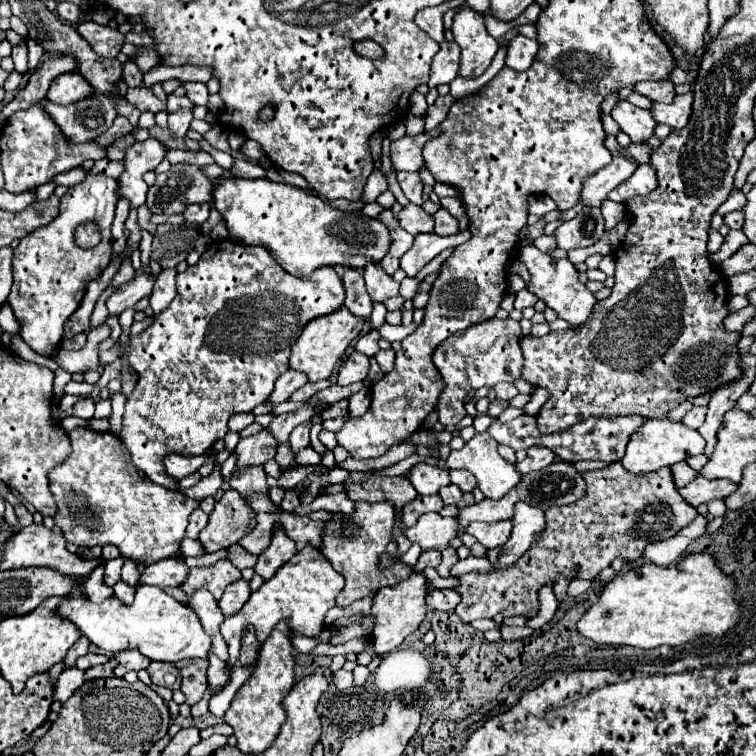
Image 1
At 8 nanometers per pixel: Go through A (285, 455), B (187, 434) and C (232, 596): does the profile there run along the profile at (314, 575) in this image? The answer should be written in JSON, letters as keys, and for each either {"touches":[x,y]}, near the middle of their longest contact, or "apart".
{"A":"apart","B":"apart","C":{"touches":[241,607]}}

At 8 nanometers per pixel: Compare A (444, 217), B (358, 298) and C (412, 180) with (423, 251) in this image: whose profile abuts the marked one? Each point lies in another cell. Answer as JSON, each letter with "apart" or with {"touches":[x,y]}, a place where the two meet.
{"A":{"touches":[444,235]},"B":"apart","C":"apart"}

